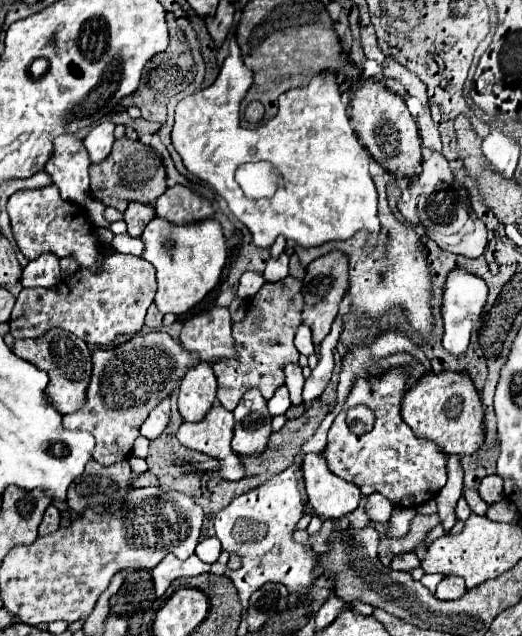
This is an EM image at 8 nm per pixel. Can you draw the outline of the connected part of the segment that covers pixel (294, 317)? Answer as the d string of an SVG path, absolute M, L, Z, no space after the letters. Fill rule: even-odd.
M288 276L280 282L264 284L262 290L248 300L246 318L232 324L232 336L236 340L236 354L228 360L212 362L212 370L218 378L218 402L226 410L234 410L240 398L250 390L258 388L266 400L270 400L284 384L284 366L298 362L300 352L294 346L294 334L302 324L302 282Z

